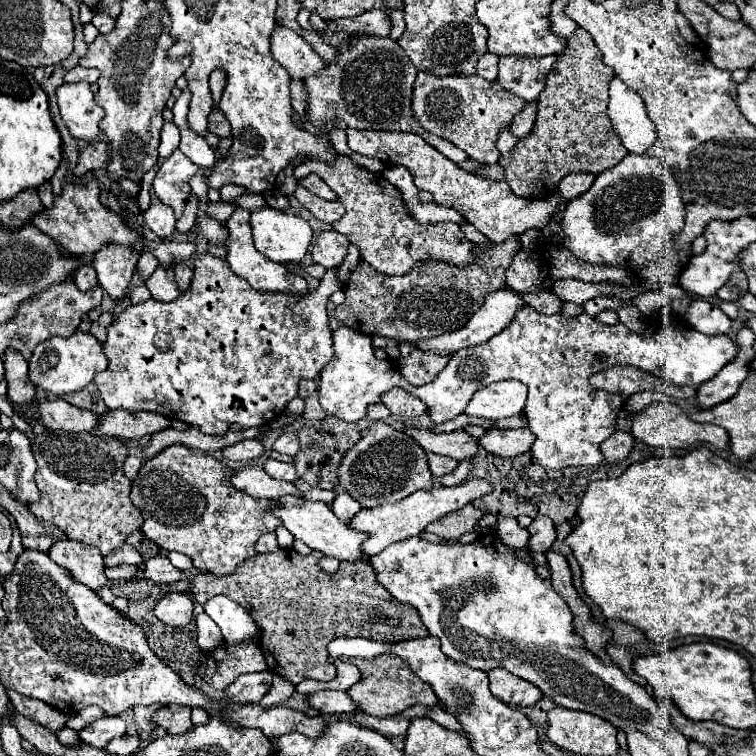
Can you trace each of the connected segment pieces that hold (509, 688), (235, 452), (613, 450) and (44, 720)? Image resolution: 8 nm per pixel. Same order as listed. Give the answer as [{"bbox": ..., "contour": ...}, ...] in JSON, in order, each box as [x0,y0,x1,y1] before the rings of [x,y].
[{"bbox":[487,669,543,705],"contour":[[[491,669],[487,677],[493,697],[507,705],[535,705],[543,697],[543,693],[533,683],[527,683],[505,669]]]},{"bbox":[223,439,265,463],"contour":[[[253,439],[253,441],[241,441],[241,443],[235,443],[231,447],[225,447],[223,449],[223,455],[229,461],[251,463],[253,459],[257,461],[257,459],[261,459],[265,455],[265,447],[257,439]]]},{"bbox":[601,431,633,463],"contour":[[[617,431],[601,445],[601,449],[609,463],[617,463],[617,461],[625,459],[629,455],[629,451],[633,449],[633,435]]]},{"bbox":[7,689,67,733],"contour":[[[7,689],[7,695],[11,699],[11,705],[17,709],[17,713],[35,719],[45,729],[57,733],[59,729],[65,727],[67,715],[63,715],[61,711],[57,711],[57,709],[53,709],[53,707],[37,701],[37,699],[25,699],[25,695],[17,695],[17,691],[9,691]]]}]

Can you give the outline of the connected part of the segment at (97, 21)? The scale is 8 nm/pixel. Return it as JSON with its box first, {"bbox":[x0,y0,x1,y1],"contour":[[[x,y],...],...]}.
{"bbox":[91,13,115,33],"contour":[[[95,13],[95,17],[93,17],[93,21],[91,21],[95,27],[97,27],[97,31],[99,33],[111,33],[113,31],[113,27],[115,27],[115,19],[111,17],[111,15],[107,15],[107,13]]]}

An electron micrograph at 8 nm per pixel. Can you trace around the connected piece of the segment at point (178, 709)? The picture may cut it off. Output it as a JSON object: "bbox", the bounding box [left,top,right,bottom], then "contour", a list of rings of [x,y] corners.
{"bbox":[151,705,193,735],"contour":[[[165,705],[151,715],[153,725],[165,727],[169,735],[183,735],[193,729],[191,723],[191,709],[183,705]]]}

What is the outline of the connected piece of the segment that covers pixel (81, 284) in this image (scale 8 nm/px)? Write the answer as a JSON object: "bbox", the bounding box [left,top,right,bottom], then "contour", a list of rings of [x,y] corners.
{"bbox":[75,265,97,291],"contour":[[[81,265],[79,271],[75,273],[75,285],[81,289],[81,291],[89,291],[97,285],[97,273],[91,265]]]}

